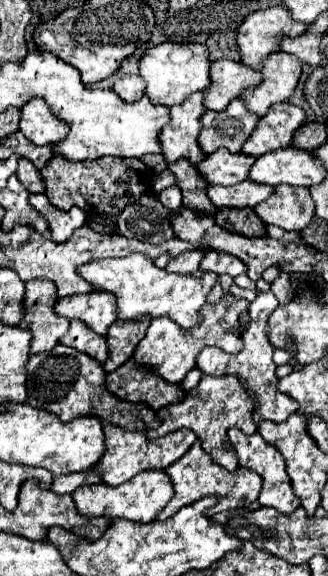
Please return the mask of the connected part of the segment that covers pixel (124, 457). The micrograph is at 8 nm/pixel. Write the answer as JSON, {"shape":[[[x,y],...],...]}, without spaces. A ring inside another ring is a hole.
{"shape":[[[112,423],[104,425],[104,437],[106,437],[108,453],[104,453],[104,461],[100,461],[100,465],[96,465],[94,469],[96,473],[102,473],[102,481],[108,485],[120,485],[144,469],[166,469],[176,459],[180,459],[196,441],[196,433],[190,429],[180,429],[160,439],[148,439],[146,433],[142,431],[120,429],[118,425]]]}

